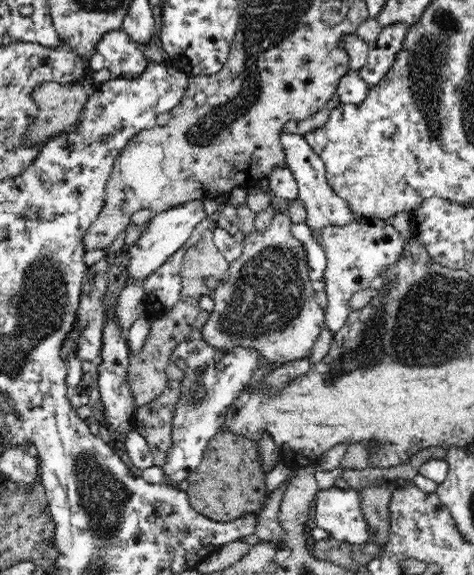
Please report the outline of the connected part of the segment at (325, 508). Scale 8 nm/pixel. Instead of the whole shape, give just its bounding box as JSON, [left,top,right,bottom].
[313,483,373,545]

